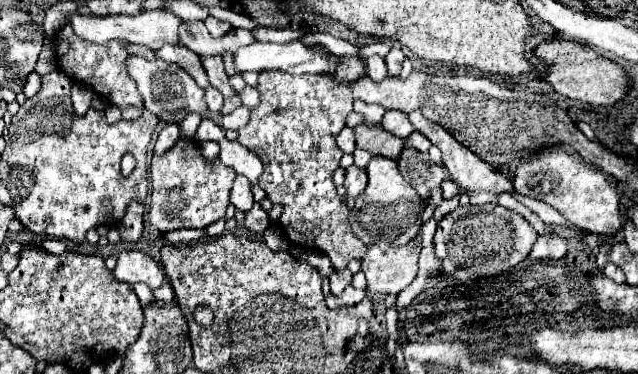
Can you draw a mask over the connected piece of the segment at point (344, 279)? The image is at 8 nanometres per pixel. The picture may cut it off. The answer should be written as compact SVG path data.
M346 268L346 270L336 270L332 272L330 276L330 284L332 284L332 294L342 294L342 290L352 282L352 272Z

